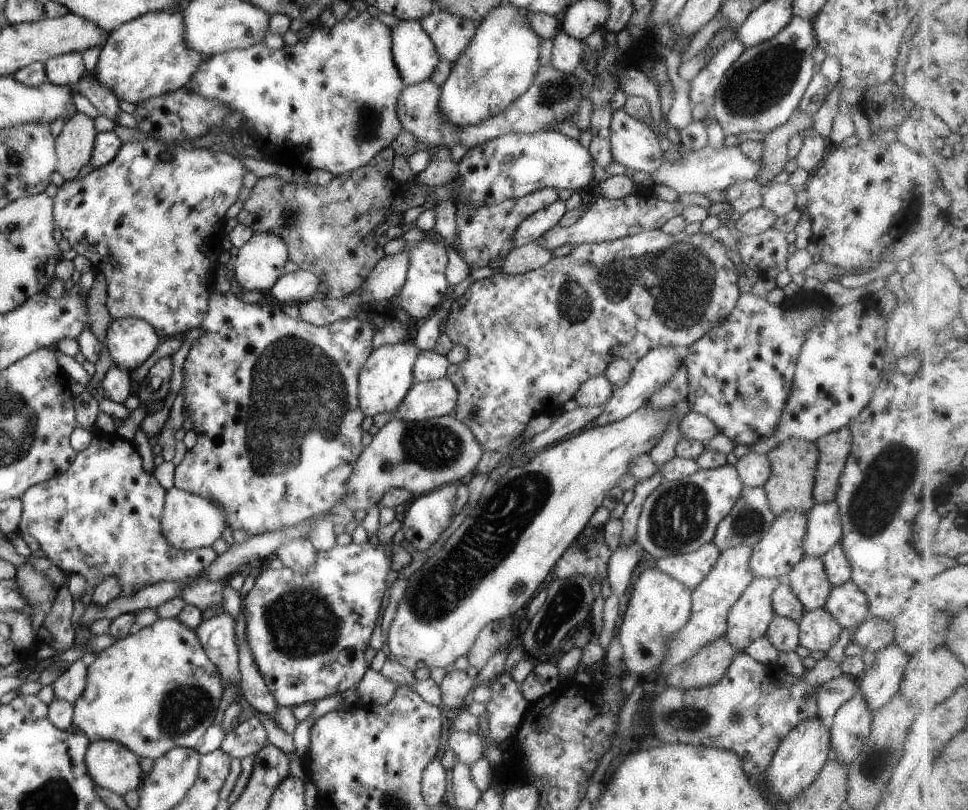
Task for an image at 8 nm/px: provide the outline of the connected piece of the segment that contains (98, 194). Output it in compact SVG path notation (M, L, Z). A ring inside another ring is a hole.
M145 137L144 142L126 142L120 148L118 155L105 166L92 170L82 180L70 180L64 182L58 189L58 194L53 199L54 225L60 228L62 235L70 242L72 249L78 255L82 254L90 259L92 272L102 272L108 280L107 308L112 319L136 318L148 322L155 330L162 342L175 337L183 337L190 330L200 327L206 317L208 299L215 284L216 270L220 262L219 256L223 250L225 225L227 223L226 212L238 200L238 195L243 187L245 166L234 155L227 154L216 147L210 149L184 150L182 144L174 142L164 143L160 140Z

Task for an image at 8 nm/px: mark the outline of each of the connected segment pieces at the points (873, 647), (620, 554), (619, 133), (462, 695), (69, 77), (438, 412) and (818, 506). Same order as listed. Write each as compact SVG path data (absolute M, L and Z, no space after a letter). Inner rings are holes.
M867 619L852 634L852 643L862 647L864 651L878 653L894 641L894 628L883 619Z
M633 541L628 547L619 547L611 554L607 565L607 576L612 593L619 597L630 586L630 578L634 567L640 562L641 548L638 542Z
M620 108L611 117L611 152L613 160L651 175L665 162L660 136L644 122L631 118Z
M454 670L444 676L444 680L439 686L445 708L456 710L468 703L475 680L472 680L464 670Z
M71 51L46 61L47 82L76 88L79 79L87 72L82 56L79 51Z
M446 377L415 383L396 410L406 421L453 414L458 401L457 387Z
M835 501L816 503L806 516L803 554L821 558L840 542L843 534L838 504Z

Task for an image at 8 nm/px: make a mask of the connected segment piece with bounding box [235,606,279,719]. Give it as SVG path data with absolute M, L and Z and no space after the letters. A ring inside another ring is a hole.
M240 610L235 621L235 636L238 639L239 670L241 680L239 686L246 698L246 703L254 706L260 713L268 715L271 719L279 706L272 697L270 690L267 690L262 674L254 661L252 650L248 645L248 638L245 634L245 611Z

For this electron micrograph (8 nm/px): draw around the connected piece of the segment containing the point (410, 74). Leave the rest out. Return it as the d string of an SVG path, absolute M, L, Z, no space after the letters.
M399 20L390 30L393 60L405 87L429 80L441 59L421 23Z

